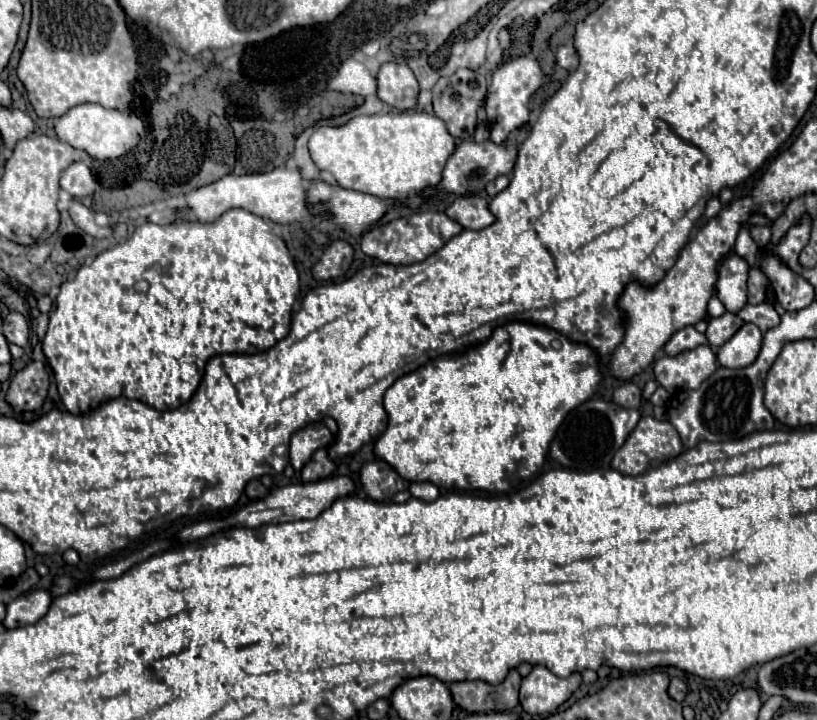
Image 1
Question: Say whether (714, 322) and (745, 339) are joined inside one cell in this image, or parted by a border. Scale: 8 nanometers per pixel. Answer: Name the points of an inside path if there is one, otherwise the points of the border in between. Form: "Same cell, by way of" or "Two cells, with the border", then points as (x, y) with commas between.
Two cells, with the border (715, 349), (729, 341), (729, 339), (732, 339), (733, 335), (736, 335), (736, 332), (744, 325), (744, 322)

